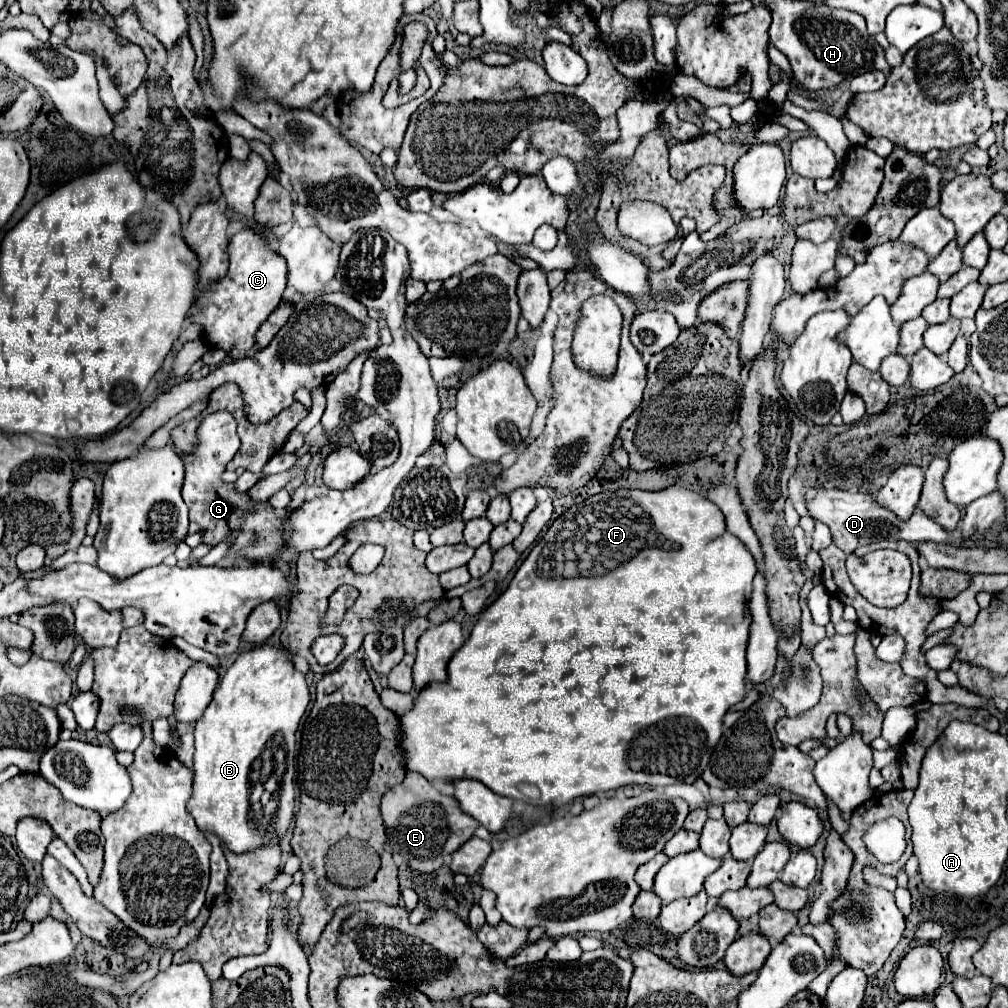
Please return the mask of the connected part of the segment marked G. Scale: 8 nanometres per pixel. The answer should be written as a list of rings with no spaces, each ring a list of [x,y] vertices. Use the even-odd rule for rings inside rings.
[[[217,411],[213,415],[207,415],[199,425],[197,445],[193,447],[193,451],[179,453],[185,465],[185,481],[181,487],[181,497],[189,507],[189,519],[191,519],[189,533],[203,531],[203,543],[217,545],[235,527],[243,525],[243,531],[229,553],[243,553],[251,559],[265,561],[283,543],[283,537],[279,533],[279,517],[273,511],[267,511],[265,505],[253,505],[245,493],[233,491],[231,483],[219,481],[219,475],[225,471],[225,465],[235,457],[239,449],[239,437],[235,429],[237,425],[231,413]]]

